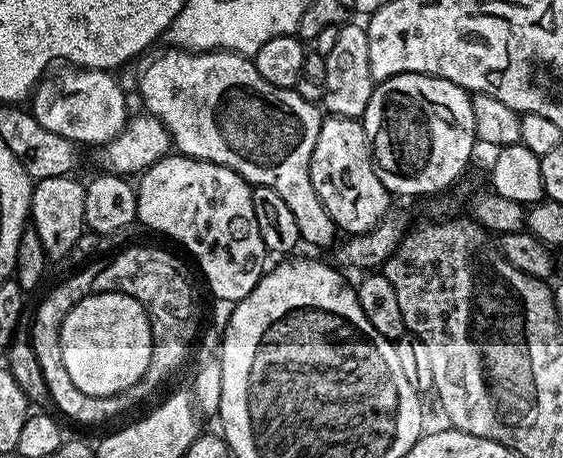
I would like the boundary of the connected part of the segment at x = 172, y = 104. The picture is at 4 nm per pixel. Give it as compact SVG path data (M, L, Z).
M173 46L167 47L167 49L167 52L160 53L143 70L142 77L138 80L138 92L142 95L143 102L146 103L145 111L151 116L160 118L160 122L164 122L164 126L170 131L173 147L181 155L191 156L197 160L211 160L213 164L228 166L233 172L244 177L247 184L251 186L276 190L276 194L280 194L280 198L284 198L284 203L290 207L292 214L296 217L296 226L300 226L300 234L305 243L315 244L318 248L326 248L330 243L333 245L335 243L334 235L336 235L336 229L332 218L328 214L328 210L324 210L324 202L320 202L316 190L312 187L312 174L310 173L312 150L316 150L316 134L320 134L320 126L324 119L319 105L315 101L314 105L312 101L305 100L300 94L301 91L272 86L272 82L264 82L264 78L260 78L260 70L256 70L253 59L248 56L241 56L239 52L228 52L225 50L216 52L188 52Z

